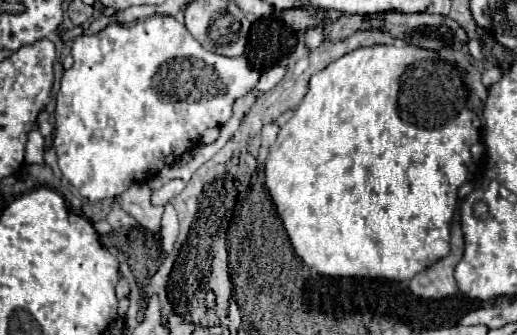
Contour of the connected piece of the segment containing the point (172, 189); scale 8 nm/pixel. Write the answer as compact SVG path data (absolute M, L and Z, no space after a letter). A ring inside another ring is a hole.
M181 179L169 181L167 185L163 185L161 189L157 189L157 191L151 195L151 201L153 201L153 205L165 205L171 197L175 197L177 193L181 193L183 189L185 189L185 181L181 181Z

